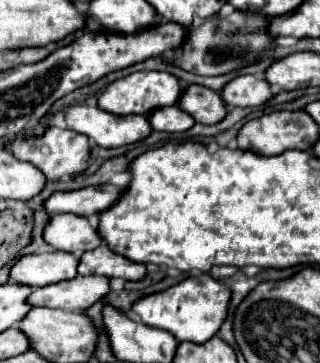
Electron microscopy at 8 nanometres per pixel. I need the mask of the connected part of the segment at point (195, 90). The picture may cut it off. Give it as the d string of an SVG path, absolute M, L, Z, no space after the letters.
M190 85L180 97L178 105L188 111L196 119L196 123L202 125L216 125L228 113L228 107L222 97L216 91L200 85Z

